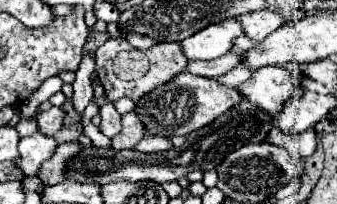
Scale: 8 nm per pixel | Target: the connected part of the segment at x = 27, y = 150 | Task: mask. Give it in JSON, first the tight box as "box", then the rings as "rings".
{"box":[17,132,57,176],"rings":[[[39,132],[25,136],[19,140],[19,156],[21,162],[17,164],[19,170],[23,170],[23,176],[33,176],[39,170],[39,164],[43,164],[47,158],[53,156],[57,144],[51,136],[41,136]]]}

